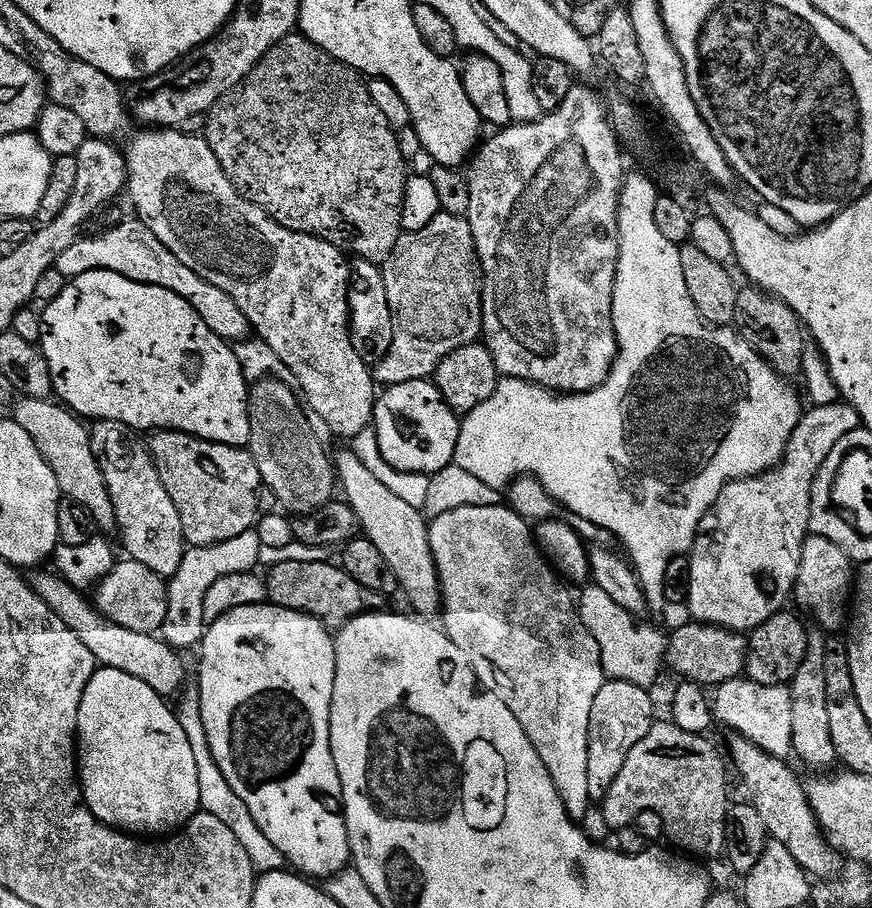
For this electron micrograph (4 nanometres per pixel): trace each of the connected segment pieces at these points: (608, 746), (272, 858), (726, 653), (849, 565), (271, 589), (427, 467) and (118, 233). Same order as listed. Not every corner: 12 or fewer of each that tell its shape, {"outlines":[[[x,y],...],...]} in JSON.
{"outlines":[[[608,680],[590,710],[593,802],[657,719],[649,689]],[[199,699],[178,707],[198,766],[200,807],[238,837],[257,873],[282,854],[222,778],[202,726]],[[687,622],[666,640],[685,681],[719,686],[744,672],[748,641]],[[809,535],[797,600],[825,633],[845,627],[854,562]],[[339,563],[267,569],[268,600],[339,630],[383,609]],[[431,379],[385,387],[374,429],[394,470],[455,461],[461,417]],[[139,219],[56,259],[69,278],[110,270],[186,298],[218,338],[252,324],[230,294],[174,258]]]}

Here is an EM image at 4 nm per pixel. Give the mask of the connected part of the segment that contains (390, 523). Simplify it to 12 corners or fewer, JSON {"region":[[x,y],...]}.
{"region":[[354,451],[336,452],[343,499],[420,618],[442,612],[425,513]]}

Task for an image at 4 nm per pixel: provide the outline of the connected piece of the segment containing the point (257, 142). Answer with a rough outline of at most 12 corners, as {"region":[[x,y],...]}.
{"region":[[302,34],[207,113],[274,222],[377,266],[409,165],[367,83]]}

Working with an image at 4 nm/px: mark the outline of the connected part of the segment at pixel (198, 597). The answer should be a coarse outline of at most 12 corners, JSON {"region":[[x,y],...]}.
{"region":[[255,530],[189,547],[167,581],[159,635],[199,649],[206,594],[218,578],[259,565]]}

